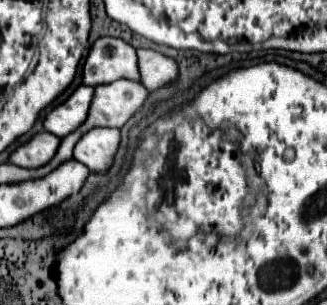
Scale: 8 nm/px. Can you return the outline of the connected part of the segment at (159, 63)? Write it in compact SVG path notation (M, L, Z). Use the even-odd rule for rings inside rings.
M145 48L137 50L137 58L139 58L141 84L147 90L155 90L165 82L177 78L177 64L173 58L167 58L155 50L145 50Z

